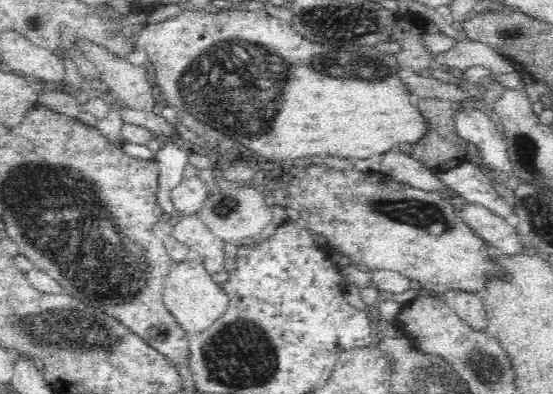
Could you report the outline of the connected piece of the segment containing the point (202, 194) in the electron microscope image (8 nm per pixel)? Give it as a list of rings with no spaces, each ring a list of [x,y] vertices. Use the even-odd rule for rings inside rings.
[[[198,175],[183,179],[180,185],[172,189],[171,193],[176,213],[180,216],[195,214],[209,194],[206,183]]]

